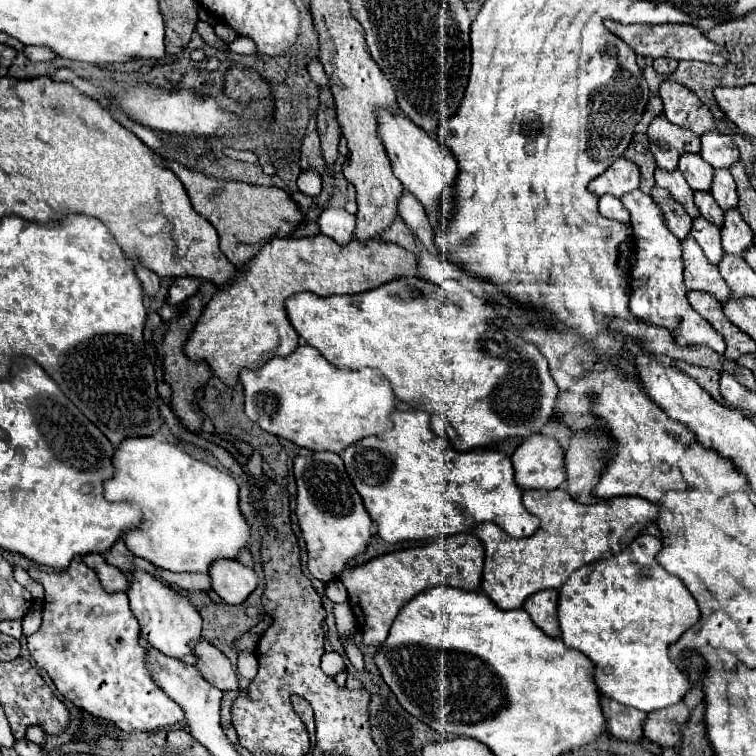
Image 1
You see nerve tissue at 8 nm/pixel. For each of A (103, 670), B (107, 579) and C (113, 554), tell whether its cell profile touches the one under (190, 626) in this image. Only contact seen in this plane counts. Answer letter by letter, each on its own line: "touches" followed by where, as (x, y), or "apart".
A: touches (133, 613)
B: touches (128, 583)
C: touches (143, 570)

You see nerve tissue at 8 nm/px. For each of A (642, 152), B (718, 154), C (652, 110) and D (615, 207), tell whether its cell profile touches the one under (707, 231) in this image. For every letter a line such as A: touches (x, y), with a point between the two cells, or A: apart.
A: apart
B: apart
C: apart
D: apart

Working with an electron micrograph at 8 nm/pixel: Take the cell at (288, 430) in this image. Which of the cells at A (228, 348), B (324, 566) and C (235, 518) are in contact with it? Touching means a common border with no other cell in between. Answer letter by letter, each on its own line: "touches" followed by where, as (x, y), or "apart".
A: touches (267, 361)
B: touches (324, 450)
C: apart

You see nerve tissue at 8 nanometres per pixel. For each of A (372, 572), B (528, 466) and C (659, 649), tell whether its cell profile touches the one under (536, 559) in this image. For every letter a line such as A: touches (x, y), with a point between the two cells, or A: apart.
A: touches (484, 557)
B: touches (543, 489)
C: touches (582, 566)

